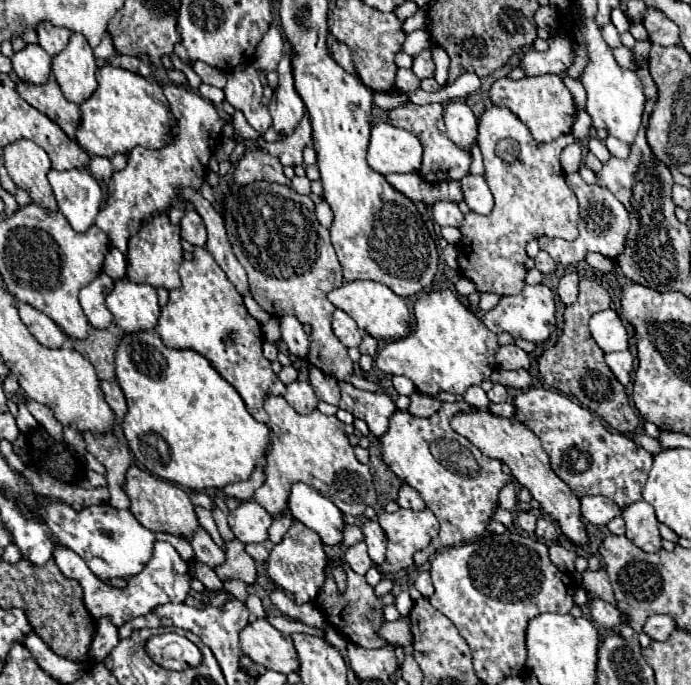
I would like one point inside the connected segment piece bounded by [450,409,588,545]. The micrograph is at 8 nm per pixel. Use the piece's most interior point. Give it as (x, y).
(497, 437)

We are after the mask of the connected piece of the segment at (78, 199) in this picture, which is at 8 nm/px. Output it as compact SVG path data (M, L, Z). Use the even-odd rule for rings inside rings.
M50 169L48 181L60 213L64 213L74 231L86 231L94 225L102 205L102 189L86 169Z

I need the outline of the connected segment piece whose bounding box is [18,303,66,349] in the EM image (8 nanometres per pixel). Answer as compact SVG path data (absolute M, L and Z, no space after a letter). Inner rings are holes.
M20 303L18 305L18 313L22 323L28 327L28 331L32 333L32 337L42 343L44 347L50 349L60 349L66 343L66 335L62 333L62 329L42 311L30 307L28 303Z

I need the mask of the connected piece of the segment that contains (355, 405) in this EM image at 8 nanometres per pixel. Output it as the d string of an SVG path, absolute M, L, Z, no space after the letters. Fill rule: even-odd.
M338 381L342 391L340 409L350 411L354 417L360 417L368 423L368 429L374 437L382 437L388 431L388 421L396 411L396 405L386 393L370 393L356 389L346 381Z

